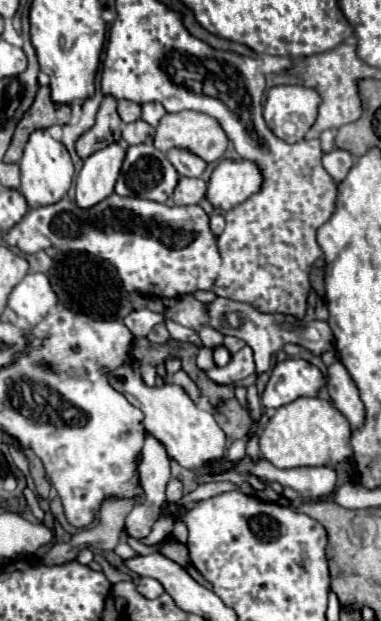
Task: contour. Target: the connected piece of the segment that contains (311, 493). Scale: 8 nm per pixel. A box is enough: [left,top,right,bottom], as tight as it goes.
[237,457,337,499]

